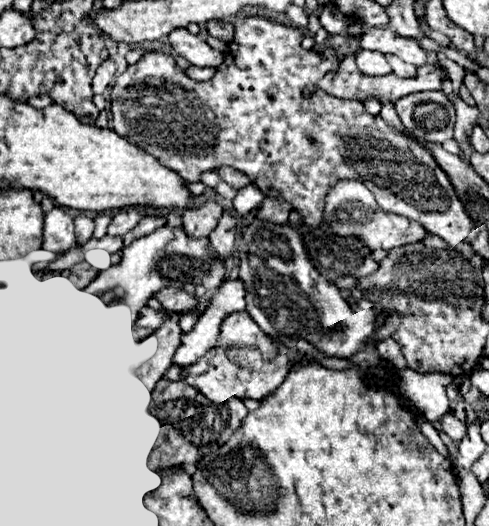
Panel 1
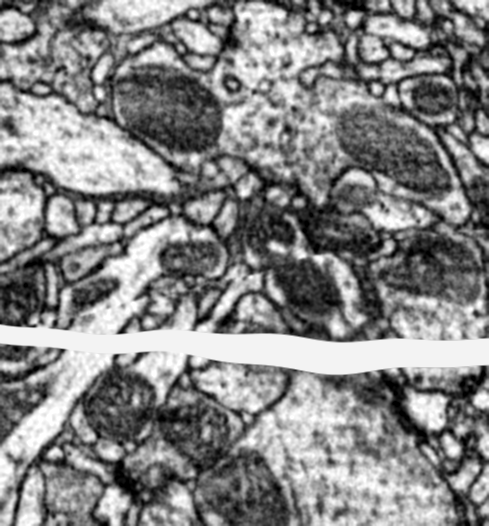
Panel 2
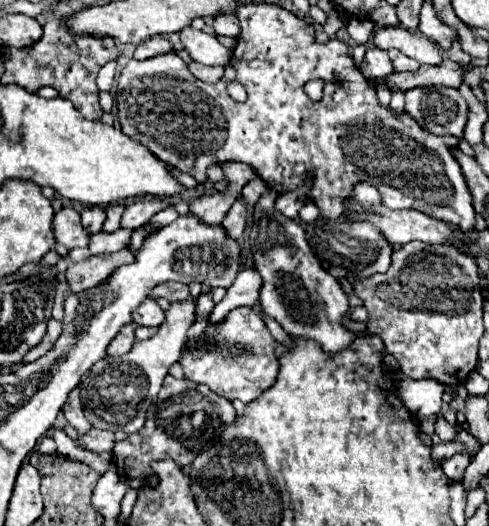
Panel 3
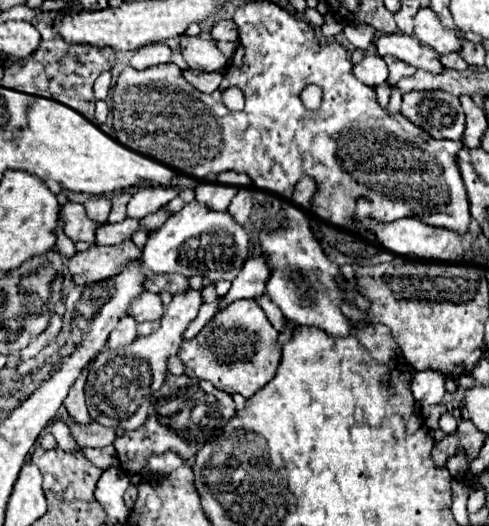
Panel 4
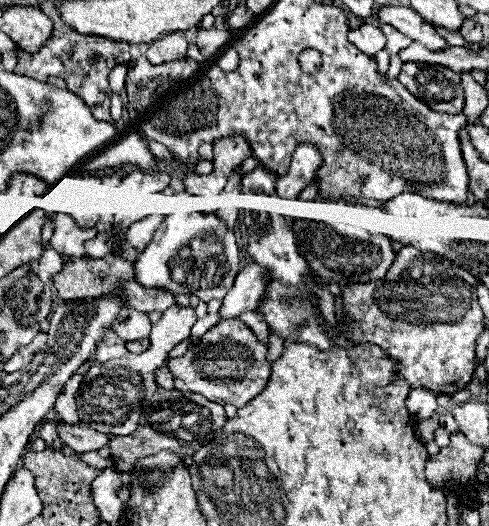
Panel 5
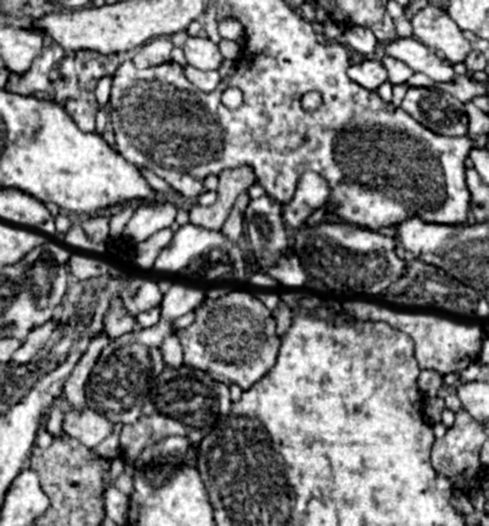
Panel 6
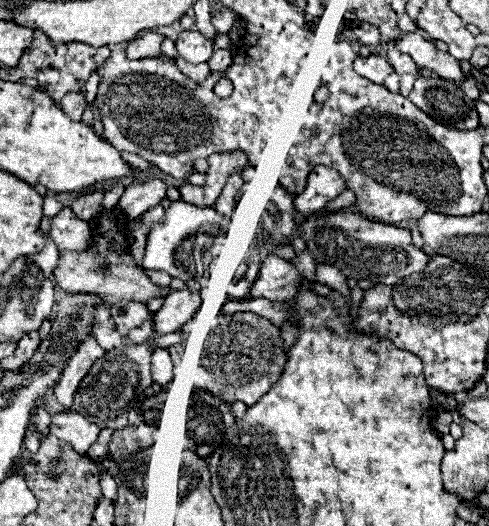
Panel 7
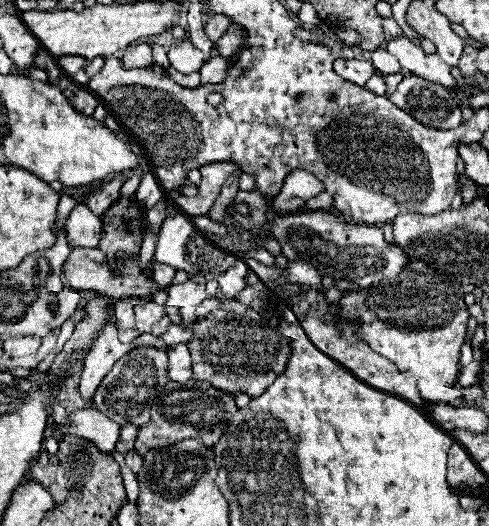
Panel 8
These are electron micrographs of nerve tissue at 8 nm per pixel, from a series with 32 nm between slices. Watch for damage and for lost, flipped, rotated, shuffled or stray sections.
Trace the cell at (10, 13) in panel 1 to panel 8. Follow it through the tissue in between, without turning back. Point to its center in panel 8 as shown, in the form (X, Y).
(21, 42)

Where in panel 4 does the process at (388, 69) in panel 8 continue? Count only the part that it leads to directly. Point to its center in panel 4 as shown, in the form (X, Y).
(397, 69)

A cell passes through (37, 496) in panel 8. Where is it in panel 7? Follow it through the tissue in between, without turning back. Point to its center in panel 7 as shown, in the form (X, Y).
(13, 500)

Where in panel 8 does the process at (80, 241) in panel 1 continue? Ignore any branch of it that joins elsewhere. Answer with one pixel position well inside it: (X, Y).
(99, 202)

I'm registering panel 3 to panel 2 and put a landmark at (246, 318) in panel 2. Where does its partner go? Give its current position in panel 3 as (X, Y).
(238, 333)

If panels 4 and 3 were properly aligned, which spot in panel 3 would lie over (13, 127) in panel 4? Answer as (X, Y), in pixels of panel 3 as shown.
(10, 134)

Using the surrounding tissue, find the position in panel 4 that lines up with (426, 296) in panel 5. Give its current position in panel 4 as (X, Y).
(435, 279)

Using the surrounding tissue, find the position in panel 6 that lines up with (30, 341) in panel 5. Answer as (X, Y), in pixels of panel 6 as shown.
(43, 325)

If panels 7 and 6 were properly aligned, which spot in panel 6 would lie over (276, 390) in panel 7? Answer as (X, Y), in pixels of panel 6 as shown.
(269, 375)

